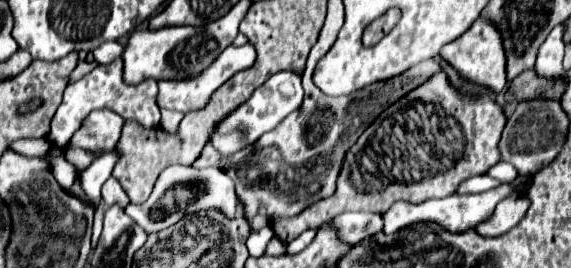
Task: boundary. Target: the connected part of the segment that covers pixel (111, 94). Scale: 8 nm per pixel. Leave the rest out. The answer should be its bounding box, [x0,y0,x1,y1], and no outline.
[48,60,160,148]

